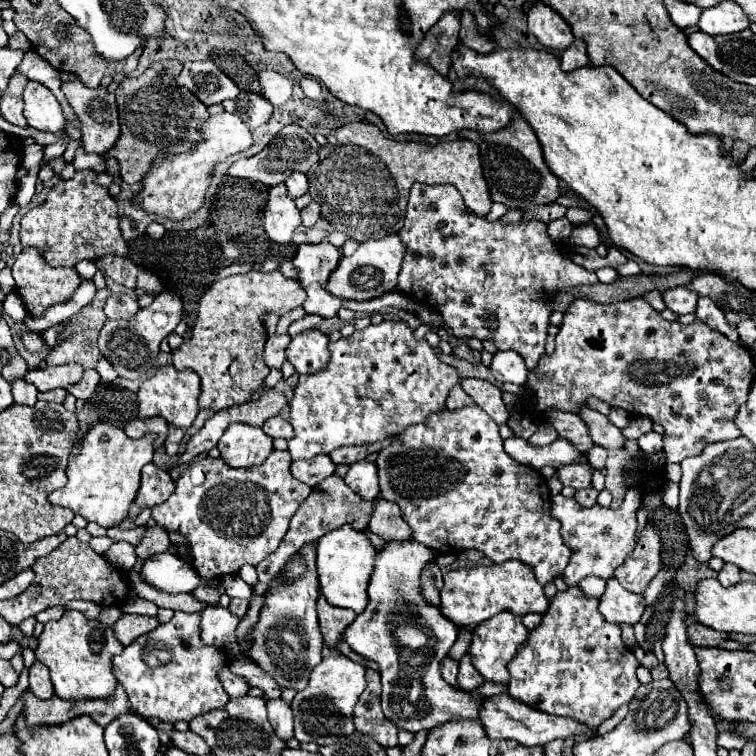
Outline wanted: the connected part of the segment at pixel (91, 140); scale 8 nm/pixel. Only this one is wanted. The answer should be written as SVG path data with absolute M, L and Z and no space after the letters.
M79 79L65 81L61 85L61 91L65 93L69 105L73 107L73 111L77 113L77 117L81 121L81 133L83 133L81 141L83 141L83 149L87 153L97 153L97 155L107 153L109 147L113 147L115 141L117 141L117 137L119 137L119 119L117 119L115 95L109 93L105 87L89 89Z

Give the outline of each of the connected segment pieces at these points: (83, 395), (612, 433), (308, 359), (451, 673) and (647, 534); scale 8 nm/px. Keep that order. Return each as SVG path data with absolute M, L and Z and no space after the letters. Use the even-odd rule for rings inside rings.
M85 369L81 381L75 383L75 385L71 385L71 387L67 387L67 391L69 391L71 395L79 397L79 399L89 399L89 397L95 393L97 385L99 385L99 375L97 375L97 371L95 371L95 369Z
M581 405L577 415L585 419L585 425L589 427L589 435L595 445L601 445L605 449L623 449L625 437L621 435L621 429L617 429L605 415L589 409L587 405Z
M309 329L295 335L287 349L287 359L299 375L323 371L329 363L329 337L319 329Z
M445 657L443 661L441 661L441 677L451 685L451 687L455 687L455 689L459 689L459 685L457 685L457 661L453 661L453 659L449 659L449 657Z
M649 523L633 549L633 555L625 559L621 567L617 567L617 581L631 593L643 593L649 581L661 569L661 541L655 527Z

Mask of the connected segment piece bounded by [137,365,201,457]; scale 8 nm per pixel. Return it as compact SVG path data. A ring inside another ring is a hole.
M173 365L159 367L157 373L151 379L147 379L137 391L139 419L163 417L169 425L169 435L167 435L167 441L165 441L165 451L167 451L169 457L177 455L179 441L183 439L185 431L193 425L193 421L199 413L199 395L201 395L199 375L195 375L193 371L177 371Z

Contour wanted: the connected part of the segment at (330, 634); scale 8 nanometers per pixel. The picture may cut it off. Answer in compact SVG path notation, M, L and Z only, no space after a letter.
M323 595L317 601L317 615L319 615L319 629L323 635L323 641L329 649L337 649L337 643L343 639L345 627L349 627L349 623L353 623L353 619L357 617L349 609L331 607Z

